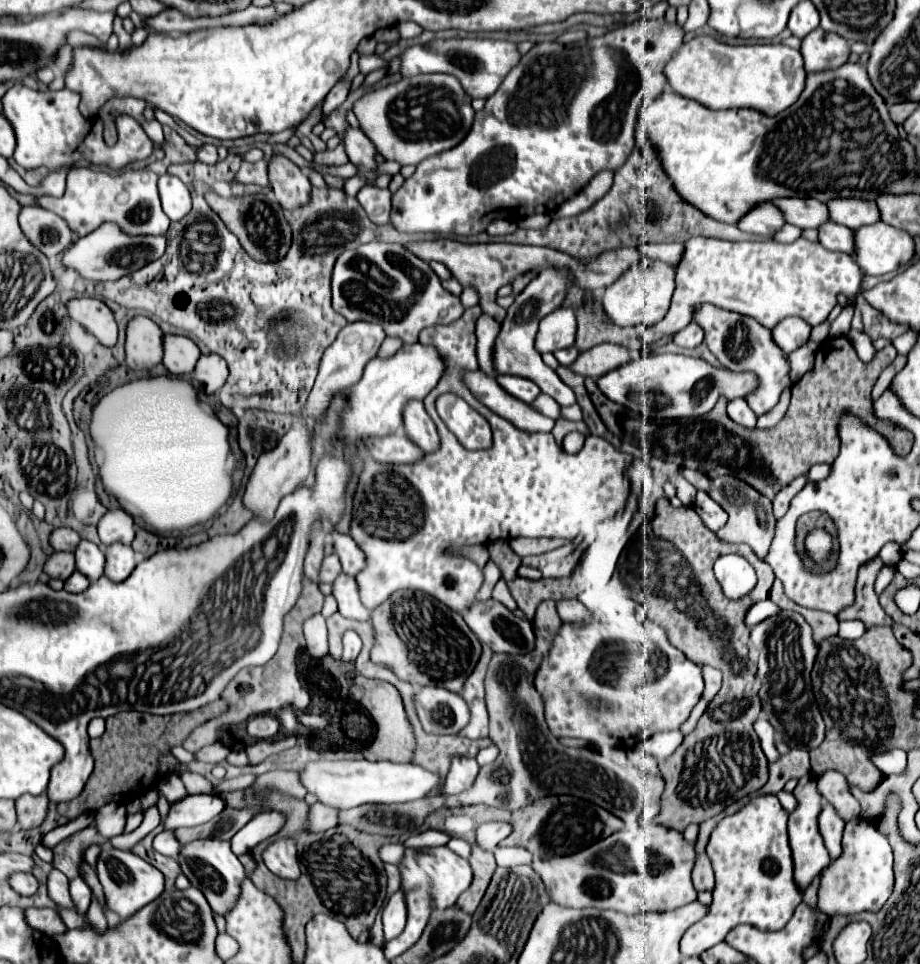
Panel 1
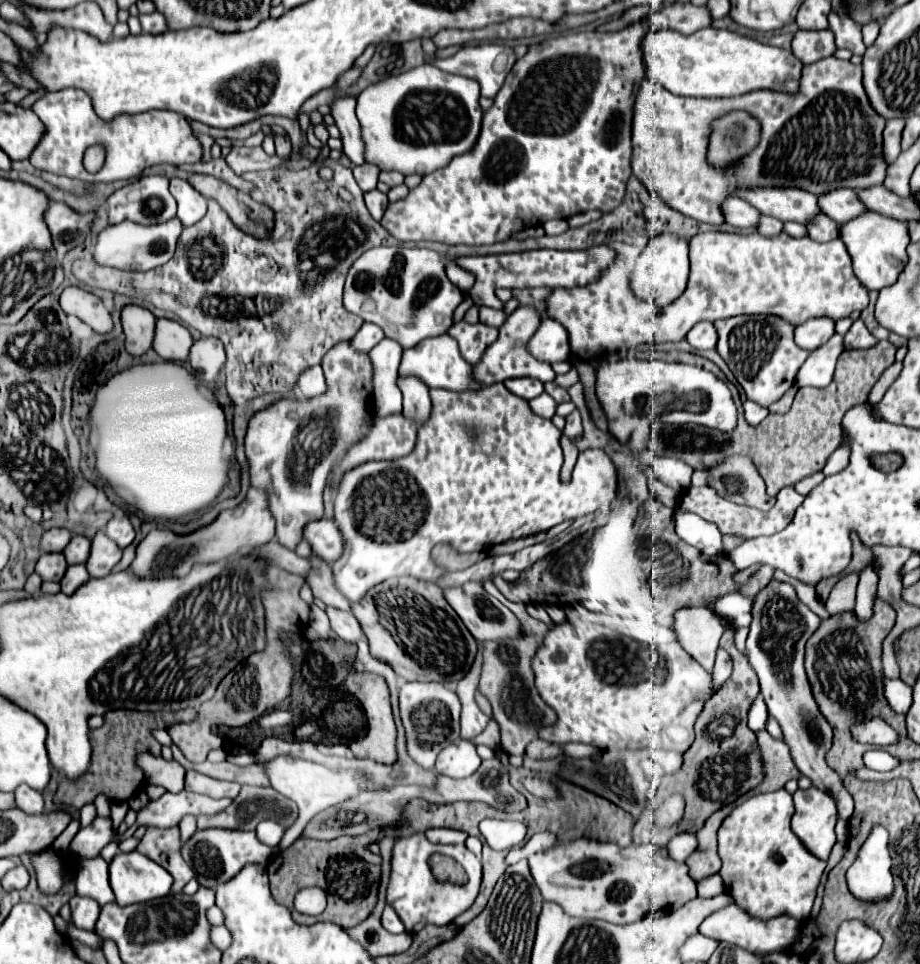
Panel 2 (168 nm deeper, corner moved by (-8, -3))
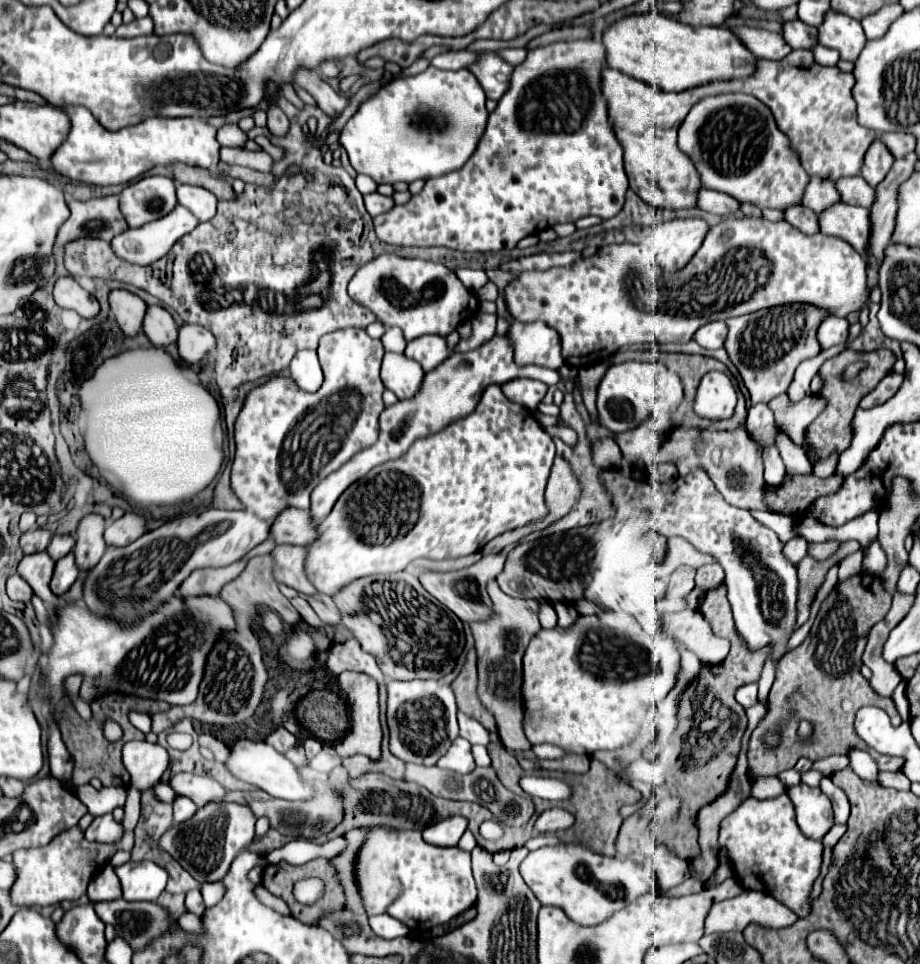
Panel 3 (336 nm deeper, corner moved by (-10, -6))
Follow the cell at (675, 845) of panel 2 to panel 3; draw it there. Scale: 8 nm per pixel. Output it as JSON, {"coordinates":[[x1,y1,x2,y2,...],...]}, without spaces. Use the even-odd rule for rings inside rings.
{"coordinates":[[658,845,654,859,658,863,658,885,662,885,662,889,672,889,680,883,684,883,690,875,688,875,688,861,680,859,668,845]]}

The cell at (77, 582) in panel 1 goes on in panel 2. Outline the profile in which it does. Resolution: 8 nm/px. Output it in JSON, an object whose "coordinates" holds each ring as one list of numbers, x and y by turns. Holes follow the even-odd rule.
{"coordinates":[[72,564,66,568,64,578,60,580,60,590,64,594,72,594,78,586,82,586,88,580,88,572,84,570,84,564]]}

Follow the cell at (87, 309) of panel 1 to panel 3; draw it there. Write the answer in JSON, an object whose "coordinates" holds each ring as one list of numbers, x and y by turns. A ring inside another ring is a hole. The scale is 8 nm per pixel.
{"coordinates":[[62,277,54,285,54,299,62,309,72,309,84,319,94,319,100,313,100,305,88,295,72,277]]}

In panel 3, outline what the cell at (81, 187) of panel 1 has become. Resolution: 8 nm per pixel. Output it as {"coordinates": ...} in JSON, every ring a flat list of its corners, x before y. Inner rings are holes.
{"coordinates":[[144,177,136,183,130,183,120,193,120,209,128,227,140,227,144,223,150,223,152,219,166,217,174,209,174,205,176,205,176,189,174,181,168,177]]}

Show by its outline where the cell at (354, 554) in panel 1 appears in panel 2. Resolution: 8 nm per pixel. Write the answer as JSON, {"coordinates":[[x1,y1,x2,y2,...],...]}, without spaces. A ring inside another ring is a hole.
{"coordinates":[[328,518,308,522,302,530,302,538,312,546,312,552,316,552,326,562,334,562,342,554,340,532]]}

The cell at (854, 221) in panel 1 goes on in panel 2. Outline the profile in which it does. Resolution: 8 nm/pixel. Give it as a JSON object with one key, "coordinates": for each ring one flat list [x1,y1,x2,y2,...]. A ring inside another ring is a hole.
{"coordinates":[[836,188,820,194,818,206,828,218,832,218,838,224,844,224,856,218,858,214,866,212,866,206,860,206,860,200,856,198,854,190,848,188]]}

